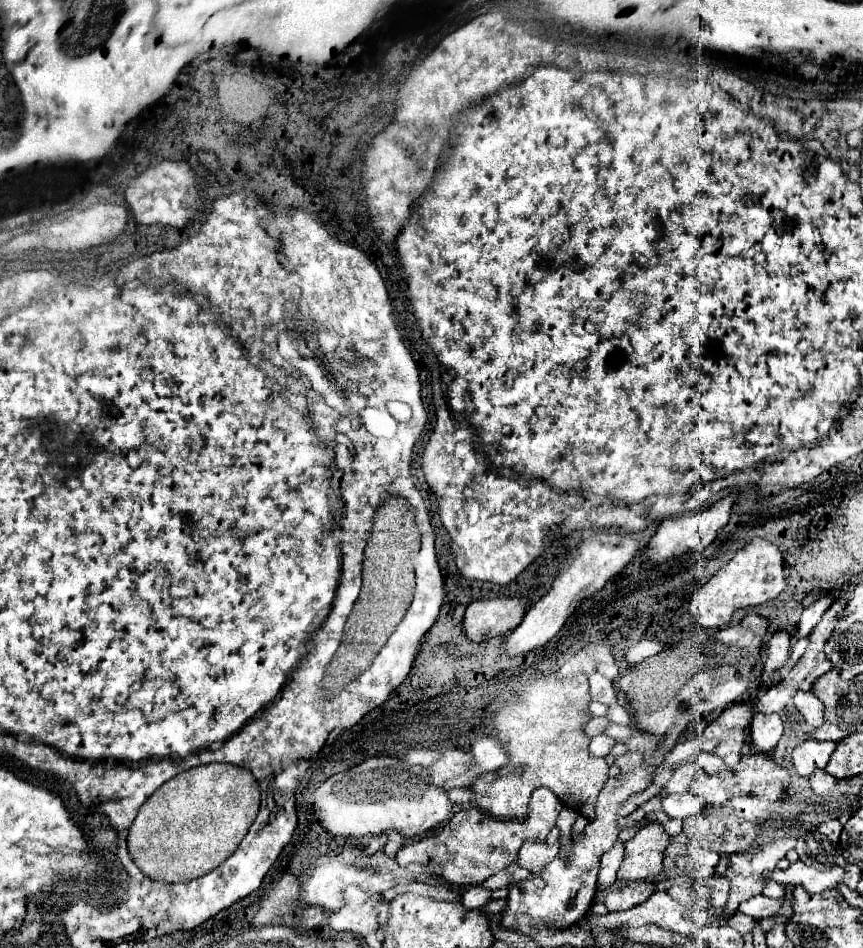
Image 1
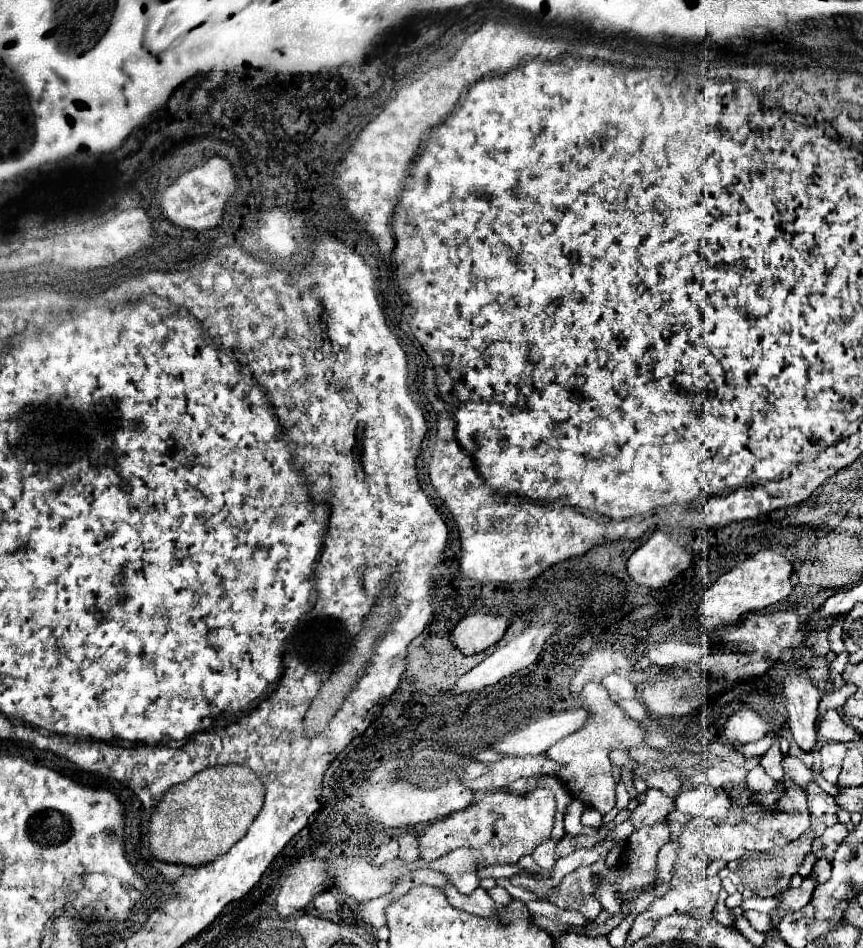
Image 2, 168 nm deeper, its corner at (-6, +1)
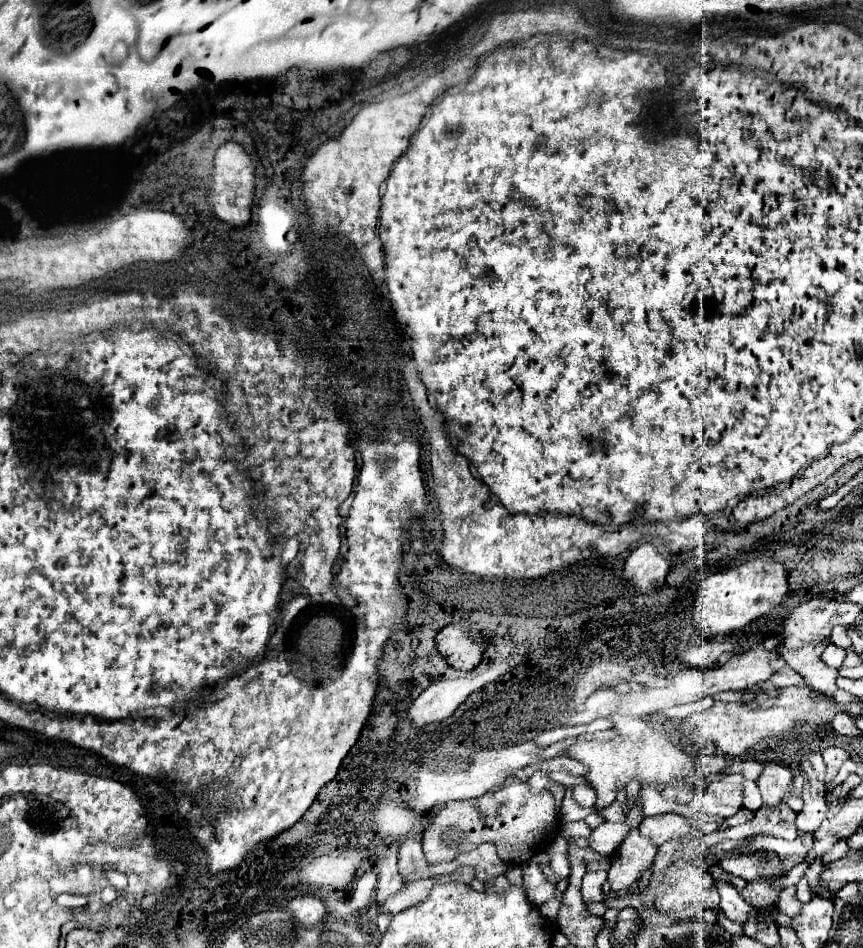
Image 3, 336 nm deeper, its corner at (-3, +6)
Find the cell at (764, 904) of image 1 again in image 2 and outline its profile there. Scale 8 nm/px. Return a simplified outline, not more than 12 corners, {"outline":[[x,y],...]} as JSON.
{"outline":[[804,879],[796,889],[776,895],[782,911],[802,909],[816,887],[814,879]]}

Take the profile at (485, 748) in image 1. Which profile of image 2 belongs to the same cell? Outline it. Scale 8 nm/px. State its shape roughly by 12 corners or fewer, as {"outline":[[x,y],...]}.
{"outline":[[586,709],[552,713],[508,733],[494,749],[542,755],[582,729]]}

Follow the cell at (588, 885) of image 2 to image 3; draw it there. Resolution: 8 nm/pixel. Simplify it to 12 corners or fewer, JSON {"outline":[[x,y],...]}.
{"outline":[[605,870],[585,872],[583,902],[601,902]]}

